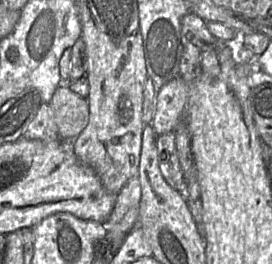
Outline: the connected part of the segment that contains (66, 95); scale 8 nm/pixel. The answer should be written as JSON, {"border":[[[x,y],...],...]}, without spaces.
{"border":[[[61,84],[49,102],[60,137],[73,141],[86,127],[89,120],[87,98],[74,93],[68,84]]]}

